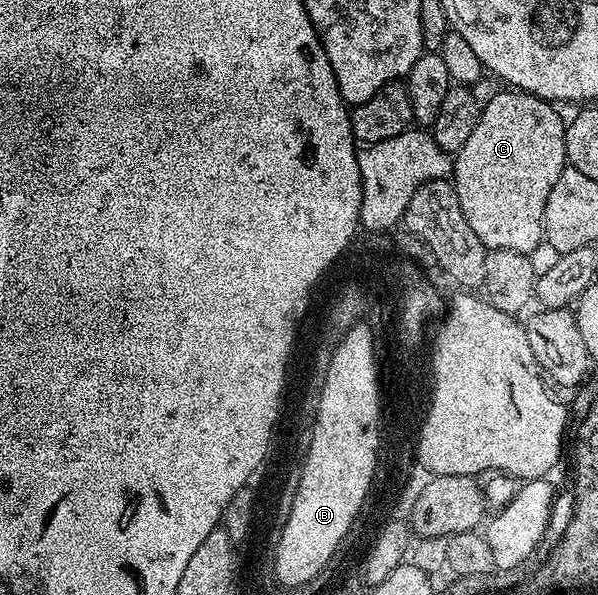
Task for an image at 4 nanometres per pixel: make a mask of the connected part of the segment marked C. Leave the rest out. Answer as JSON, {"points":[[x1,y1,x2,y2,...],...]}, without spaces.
{"points":[[519,90,504,91,508,92,496,92,488,101,483,101,474,134,466,138,466,146,454,153,450,183,458,194,458,206,462,206,466,222,470,222,470,230,478,234,485,249,518,250,530,254,545,243,546,198,550,198,550,190,554,190,554,182,558,182,558,174,562,174,566,166,566,120,552,109,555,107,547,100]]}

